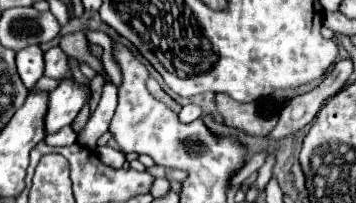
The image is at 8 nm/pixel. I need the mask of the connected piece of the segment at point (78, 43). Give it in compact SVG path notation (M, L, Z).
M74 32L74 34L62 36L60 48L62 48L68 56L72 56L72 58L76 58L76 60L80 60L80 62L88 62L96 72L100 72L100 74L104 72L102 62L100 62L94 54L90 54L90 42L88 42L88 38L86 38L82 32Z

